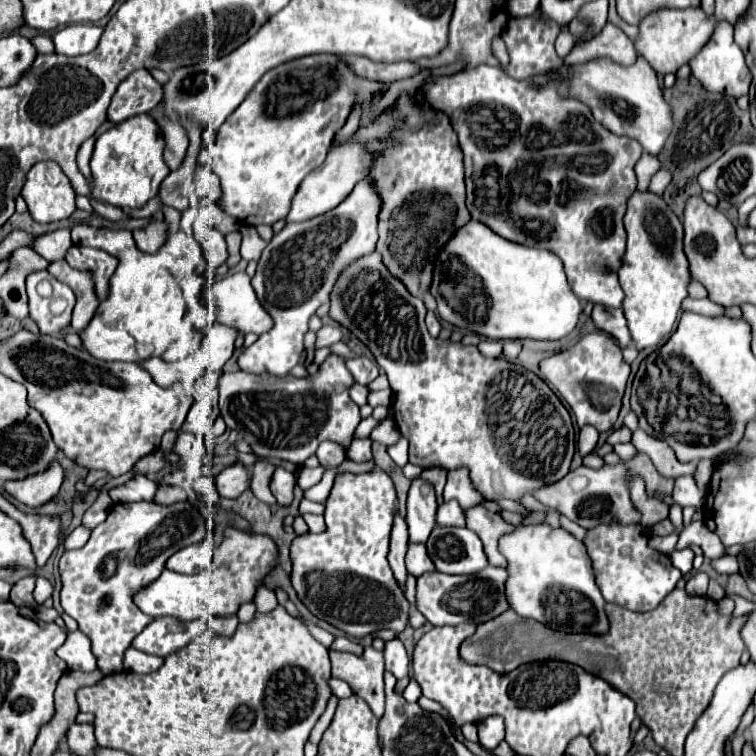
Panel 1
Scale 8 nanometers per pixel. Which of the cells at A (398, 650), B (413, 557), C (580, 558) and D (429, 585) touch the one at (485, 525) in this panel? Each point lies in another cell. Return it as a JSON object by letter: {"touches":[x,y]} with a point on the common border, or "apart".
{"A":"apart","B":"apart","C":{"touches":[499,547]},"D":{"touches":[497,566]}}

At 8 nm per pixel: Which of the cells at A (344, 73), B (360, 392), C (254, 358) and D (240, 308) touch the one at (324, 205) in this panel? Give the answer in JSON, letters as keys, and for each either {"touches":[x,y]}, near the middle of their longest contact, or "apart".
{"A":{"touches":[303,179]},"B":"apart","C":{"touches":[331,209]},"D":"apart"}

